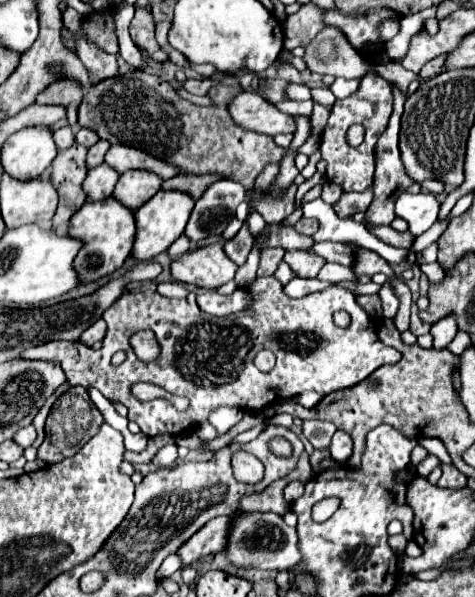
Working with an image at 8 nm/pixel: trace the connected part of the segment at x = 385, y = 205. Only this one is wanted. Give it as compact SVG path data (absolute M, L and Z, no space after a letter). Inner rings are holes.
M392 87L394 93L394 111L390 117L390 123L386 127L386 131L380 135L378 145L376 145L376 173L374 173L374 201L370 205L370 209L366 211L366 221L370 221L372 225L390 225L390 221L394 219L394 201L400 193L404 193L412 181L410 177L406 177L406 171L402 169L402 159L398 153L398 133L400 133L400 117L404 111L404 95Z

